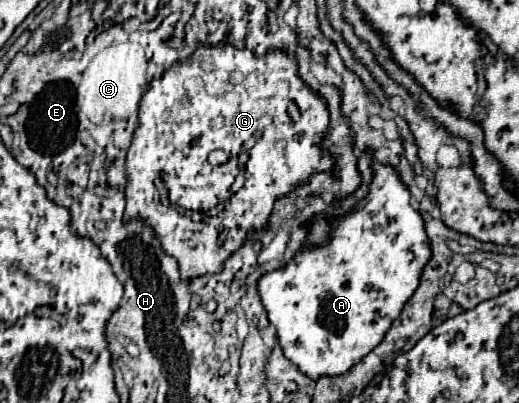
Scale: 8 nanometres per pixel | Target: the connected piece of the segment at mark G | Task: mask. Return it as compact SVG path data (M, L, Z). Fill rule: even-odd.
M199 46L191 56L191 64L173 64L159 80L151 82L141 100L139 126L127 152L129 182L125 220L141 216L153 226L155 234L161 238L163 250L179 260L181 278L219 272L223 260L243 244L247 232L267 224L275 198L289 194L293 186L303 184L313 172L333 168L329 154L315 146L327 126L329 114L325 104L301 78L297 78L297 64L291 56L273 50L267 56L257 58L249 50L237 50L233 46ZM243 148L247 148L249 154L249 160L245 162L245 184L239 192L231 194L231 184L239 172L237 158ZM215 150L229 154L229 160L213 166L209 154ZM215 206L221 206L223 210L221 214L211 216L209 212Z

